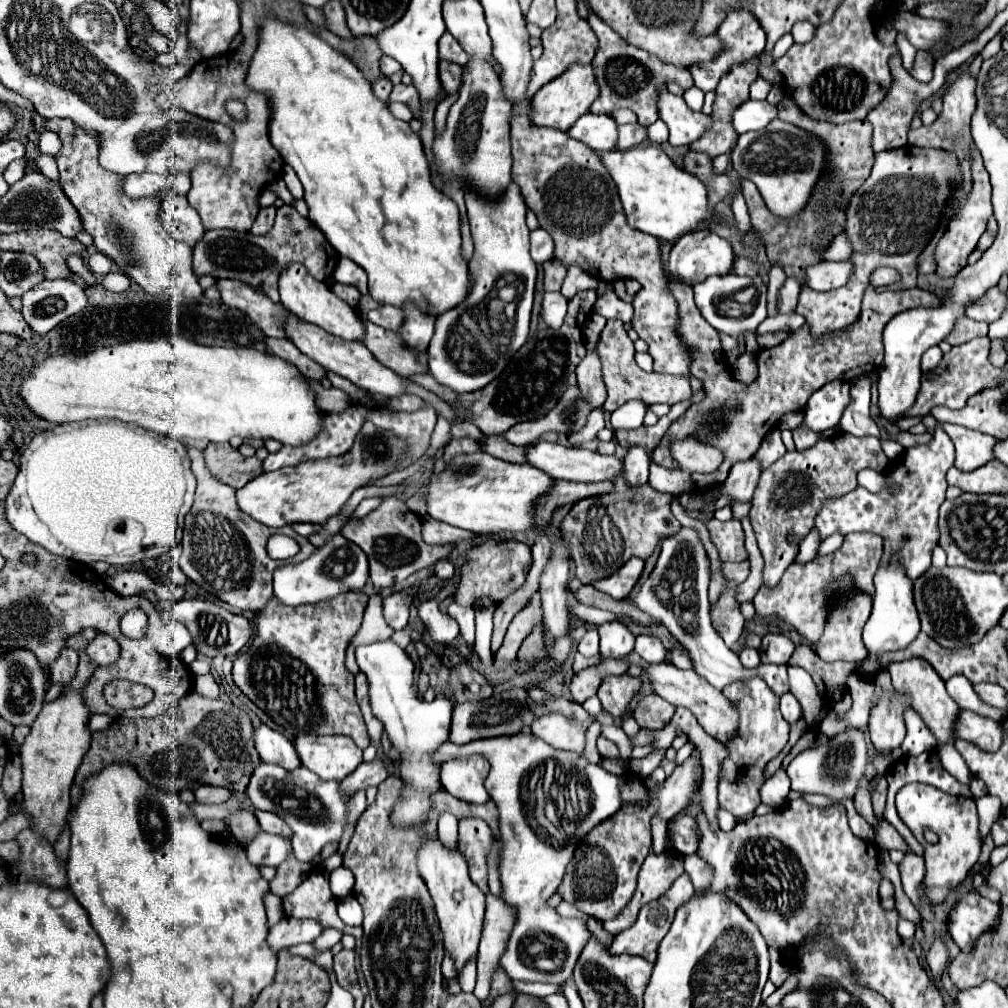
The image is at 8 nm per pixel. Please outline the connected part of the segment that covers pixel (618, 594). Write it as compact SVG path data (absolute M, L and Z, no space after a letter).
M632 558L622 568L618 568L614 574L592 582L592 586L596 590L600 590L600 592L610 594L616 600L624 600L630 594L630 590L636 584L636 580L640 578L642 568L644 568L644 562L640 558Z

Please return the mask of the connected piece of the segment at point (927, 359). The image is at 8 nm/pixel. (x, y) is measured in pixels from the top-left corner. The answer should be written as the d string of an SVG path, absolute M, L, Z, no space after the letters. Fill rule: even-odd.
M938 346L928 348L928 350L922 354L922 372L932 370L932 368L940 362L940 358L942 358L942 350L940 350Z

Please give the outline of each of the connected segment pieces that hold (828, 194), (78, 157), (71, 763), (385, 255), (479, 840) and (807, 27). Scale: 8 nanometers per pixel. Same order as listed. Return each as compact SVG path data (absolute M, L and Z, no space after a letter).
M784 98L778 104L778 118L792 122L804 130L810 130L812 134L818 134L830 150L830 160L826 160L826 170L822 172L822 178L818 186L814 188L814 194L806 206L806 210L800 214L800 218L784 220L774 216L754 182L742 180L742 194L752 218L754 230L758 230L764 236L766 242L766 254L770 264L782 264L786 276L802 278L804 270L816 262L820 262L820 250L824 250L830 240L844 230L844 218L846 218L846 206L850 202L850 196L856 192L856 188L864 182L864 178L870 174L874 164L874 152L870 150L870 124L864 122L850 122L850 124L830 124L830 122L814 122L806 118L790 98Z
M62 118L46 120L46 128L56 132L62 140L62 150L56 154L60 182L64 194L80 212L86 232L94 238L94 246L110 256L146 294L184 296L192 300L202 298L204 292L196 274L192 272L192 248L186 242L174 240L164 230L160 220L160 198L122 198L118 194L118 182L122 176L108 172L98 164L98 144L94 138L90 138L90 134L86 134L74 122Z
M64 692L54 702L46 704L38 718L32 724L30 734L26 736L20 756L22 756L22 792L24 792L24 808L32 814L32 828L44 834L50 842L54 842L66 822L70 810L70 786L74 774L80 766L82 754L86 754L90 746L90 730L86 728L90 712L84 706L80 692Z
M262 14L258 16L260 28L258 28L258 48L250 60L248 66L248 74L246 74L246 86L258 94L268 96L270 100L270 124L268 124L268 136L272 146L280 152L282 160L294 168L294 172L298 174L302 186L304 186L304 200L308 204L308 218L324 232L326 240L346 258L354 260L358 266L362 266L368 274L368 286L370 286L370 294L374 300L378 300L380 304L392 304L392 306L402 306L406 300L414 300L424 312L426 306L430 312L434 314L442 314L446 308L454 308L458 306L458 302L462 298L466 298L466 282L468 280L468 264L464 262L462 254L460 254L460 216L458 216L458 206L454 204L454 200L450 200L444 192L440 192L430 178L430 168L428 168L428 160L424 156L422 150L422 142L420 136L410 128L408 122L394 118L394 114L390 112L388 104L380 98L374 96L372 92L372 84L364 78L362 70L342 52L334 50L332 46L328 46L328 42L324 42L312 28L308 26L300 26L300 24L292 24L292 22L282 22L280 18L276 18L274 14Z
M462 818L458 822L458 846L468 860L470 878L480 886L482 892L488 892L486 854L490 844L492 844L492 832L484 820Z
M796 22L792 28L792 36L796 42L808 42L814 36L814 26L810 22Z

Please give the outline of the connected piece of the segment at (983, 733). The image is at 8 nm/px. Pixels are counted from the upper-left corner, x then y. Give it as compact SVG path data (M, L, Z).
M962 710L962 724L958 724L958 738L968 740L984 752L996 752L1002 746L1004 728L992 718L984 718L976 712Z

